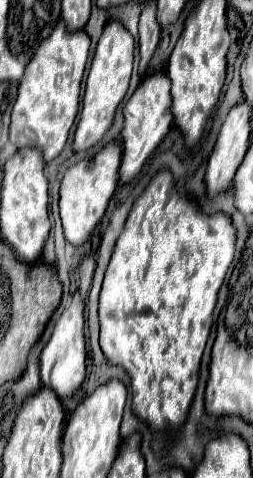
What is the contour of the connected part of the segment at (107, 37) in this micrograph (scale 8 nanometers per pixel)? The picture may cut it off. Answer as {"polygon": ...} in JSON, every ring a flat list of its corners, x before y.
{"polygon":[[117,20,107,22,97,42,97,50,95,50,91,70,85,82,83,110,81,110,81,118,79,118,79,124,75,130,75,142,73,142,75,150,87,150,95,146,113,124,115,110,129,88,129,78,133,70,133,50,135,50,133,36,123,28,123,24]]}

